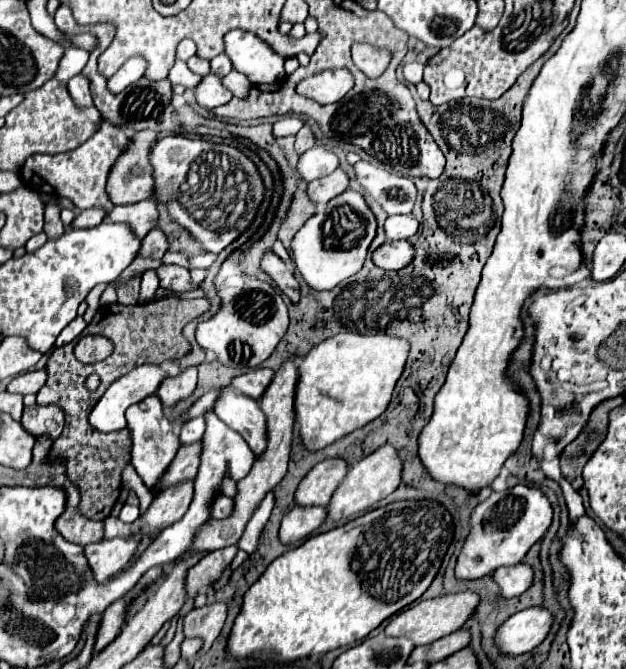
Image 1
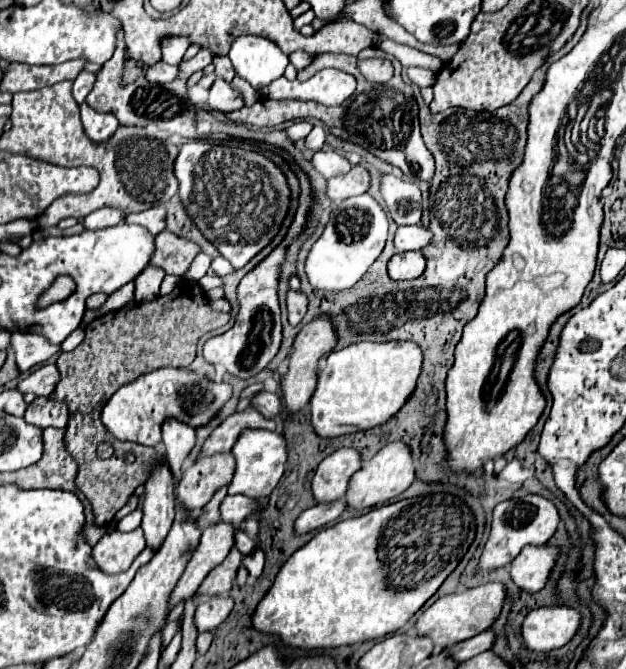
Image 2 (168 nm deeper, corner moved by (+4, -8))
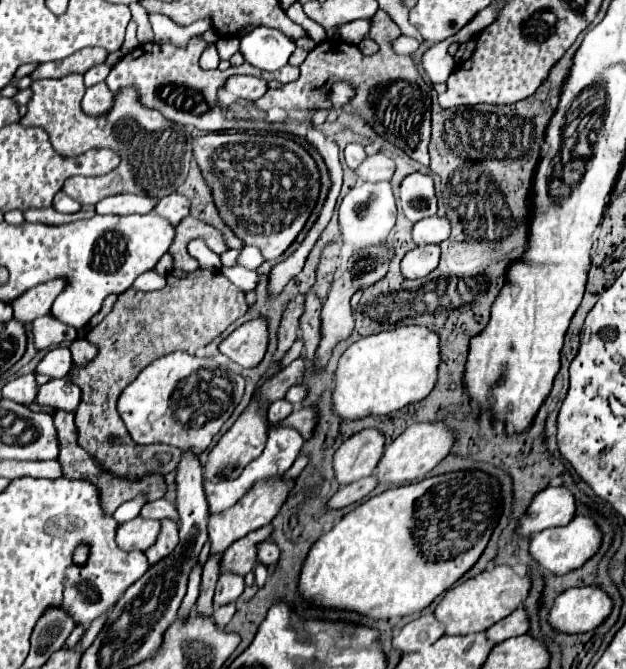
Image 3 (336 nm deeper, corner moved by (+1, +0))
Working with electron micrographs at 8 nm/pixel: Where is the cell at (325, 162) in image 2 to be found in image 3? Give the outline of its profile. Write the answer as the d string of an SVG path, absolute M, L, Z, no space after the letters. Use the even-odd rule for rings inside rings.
M352 142L352 144L348 144L346 150L344 150L344 158L346 158L346 164L348 164L350 168L358 168L358 166L364 162L364 158L366 158L366 150L364 150L362 144Z

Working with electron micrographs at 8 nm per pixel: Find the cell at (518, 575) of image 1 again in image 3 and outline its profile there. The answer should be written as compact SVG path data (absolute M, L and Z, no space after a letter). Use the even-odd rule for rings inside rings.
M576 516L566 526L546 528L546 530L534 534L532 544L530 544L530 554L534 556L534 560L538 560L550 572L566 574L566 572L572 572L572 570L584 566L584 562L588 562L600 550L602 538L604 538L602 530L590 516Z

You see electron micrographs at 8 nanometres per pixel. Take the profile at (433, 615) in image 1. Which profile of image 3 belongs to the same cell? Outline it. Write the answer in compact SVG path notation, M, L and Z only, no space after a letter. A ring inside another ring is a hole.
M494 566L492 570L484 570L474 578L468 578L462 584L456 584L450 588L442 602L436 606L434 616L438 622L442 622L446 634L474 634L484 632L490 626L494 626L498 620L512 614L526 598L532 588L530 574L518 576L510 566Z

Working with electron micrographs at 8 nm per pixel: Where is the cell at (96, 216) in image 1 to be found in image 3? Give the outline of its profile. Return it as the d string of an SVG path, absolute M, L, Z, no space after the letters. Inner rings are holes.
M118 194L118 196L108 196L96 204L98 214L148 214L154 210L158 204L158 198L150 196L136 196L136 194Z

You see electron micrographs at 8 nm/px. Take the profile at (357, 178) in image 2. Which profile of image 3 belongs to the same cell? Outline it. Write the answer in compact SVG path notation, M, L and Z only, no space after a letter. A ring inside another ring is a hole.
M374 154L374 156L368 156L360 164L356 174L358 174L360 180L380 182L380 180L390 180L394 170L396 170L396 164L394 164L394 160L390 156L386 156L386 154Z

